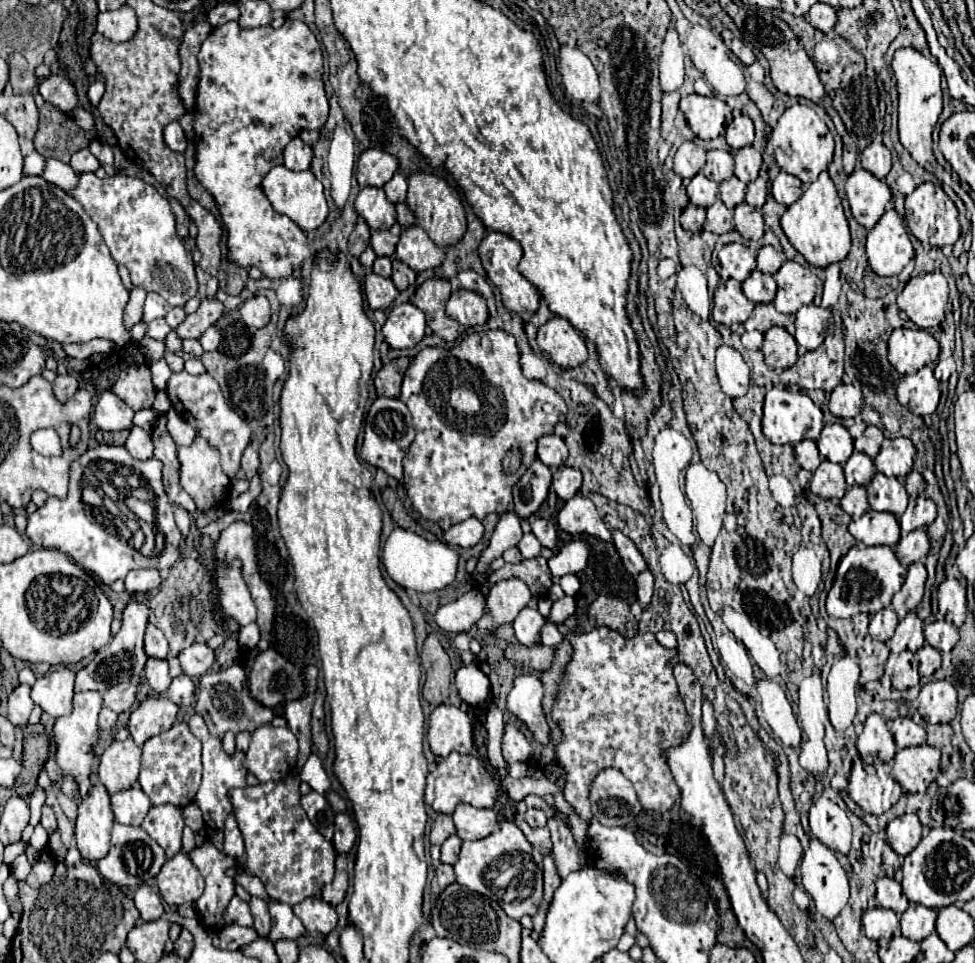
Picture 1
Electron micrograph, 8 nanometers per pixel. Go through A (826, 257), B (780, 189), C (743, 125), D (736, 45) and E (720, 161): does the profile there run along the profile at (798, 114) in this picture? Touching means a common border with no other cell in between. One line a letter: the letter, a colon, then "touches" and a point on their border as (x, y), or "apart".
A: touches (817, 177)
B: touches (793, 176)
C: apart
D: apart
E: apart

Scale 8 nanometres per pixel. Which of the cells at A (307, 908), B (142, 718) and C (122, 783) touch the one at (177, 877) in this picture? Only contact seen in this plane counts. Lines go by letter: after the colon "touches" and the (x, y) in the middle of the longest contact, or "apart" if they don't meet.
A: apart
B: apart
C: apart

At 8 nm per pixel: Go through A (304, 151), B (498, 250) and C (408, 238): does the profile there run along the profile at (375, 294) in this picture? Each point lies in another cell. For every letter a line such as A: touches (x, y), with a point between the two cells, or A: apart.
A: apart
B: apart
C: apart

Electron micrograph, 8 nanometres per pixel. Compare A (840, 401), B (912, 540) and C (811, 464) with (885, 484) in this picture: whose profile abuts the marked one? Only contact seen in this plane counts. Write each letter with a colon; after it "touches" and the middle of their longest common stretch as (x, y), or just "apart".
A: apart
B: apart
C: apart

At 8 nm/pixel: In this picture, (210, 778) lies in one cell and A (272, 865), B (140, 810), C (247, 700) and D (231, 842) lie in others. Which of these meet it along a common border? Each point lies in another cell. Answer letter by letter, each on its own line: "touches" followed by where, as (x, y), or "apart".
A: touches (228, 796)
B: apart
C: touches (207, 726)
D: touches (225, 821)

